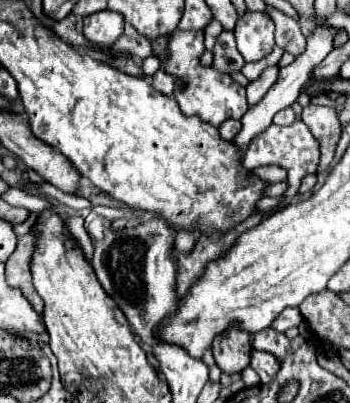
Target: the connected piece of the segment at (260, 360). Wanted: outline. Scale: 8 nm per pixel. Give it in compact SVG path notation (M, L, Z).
M255 349L251 351L251 367L261 377L261 383L271 383L279 373L279 361L275 359L275 355L265 351L255 351Z

